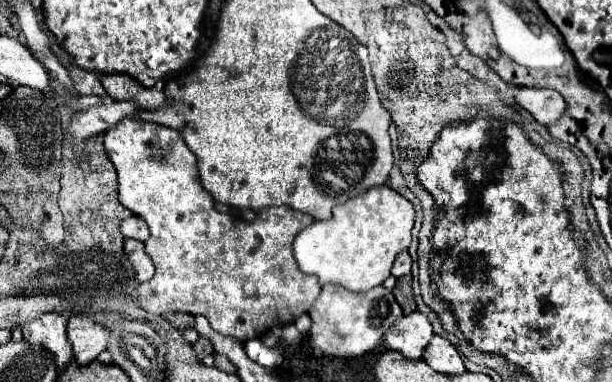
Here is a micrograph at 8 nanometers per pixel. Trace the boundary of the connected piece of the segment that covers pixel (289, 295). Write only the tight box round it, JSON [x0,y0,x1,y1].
[105,117,321,343]

